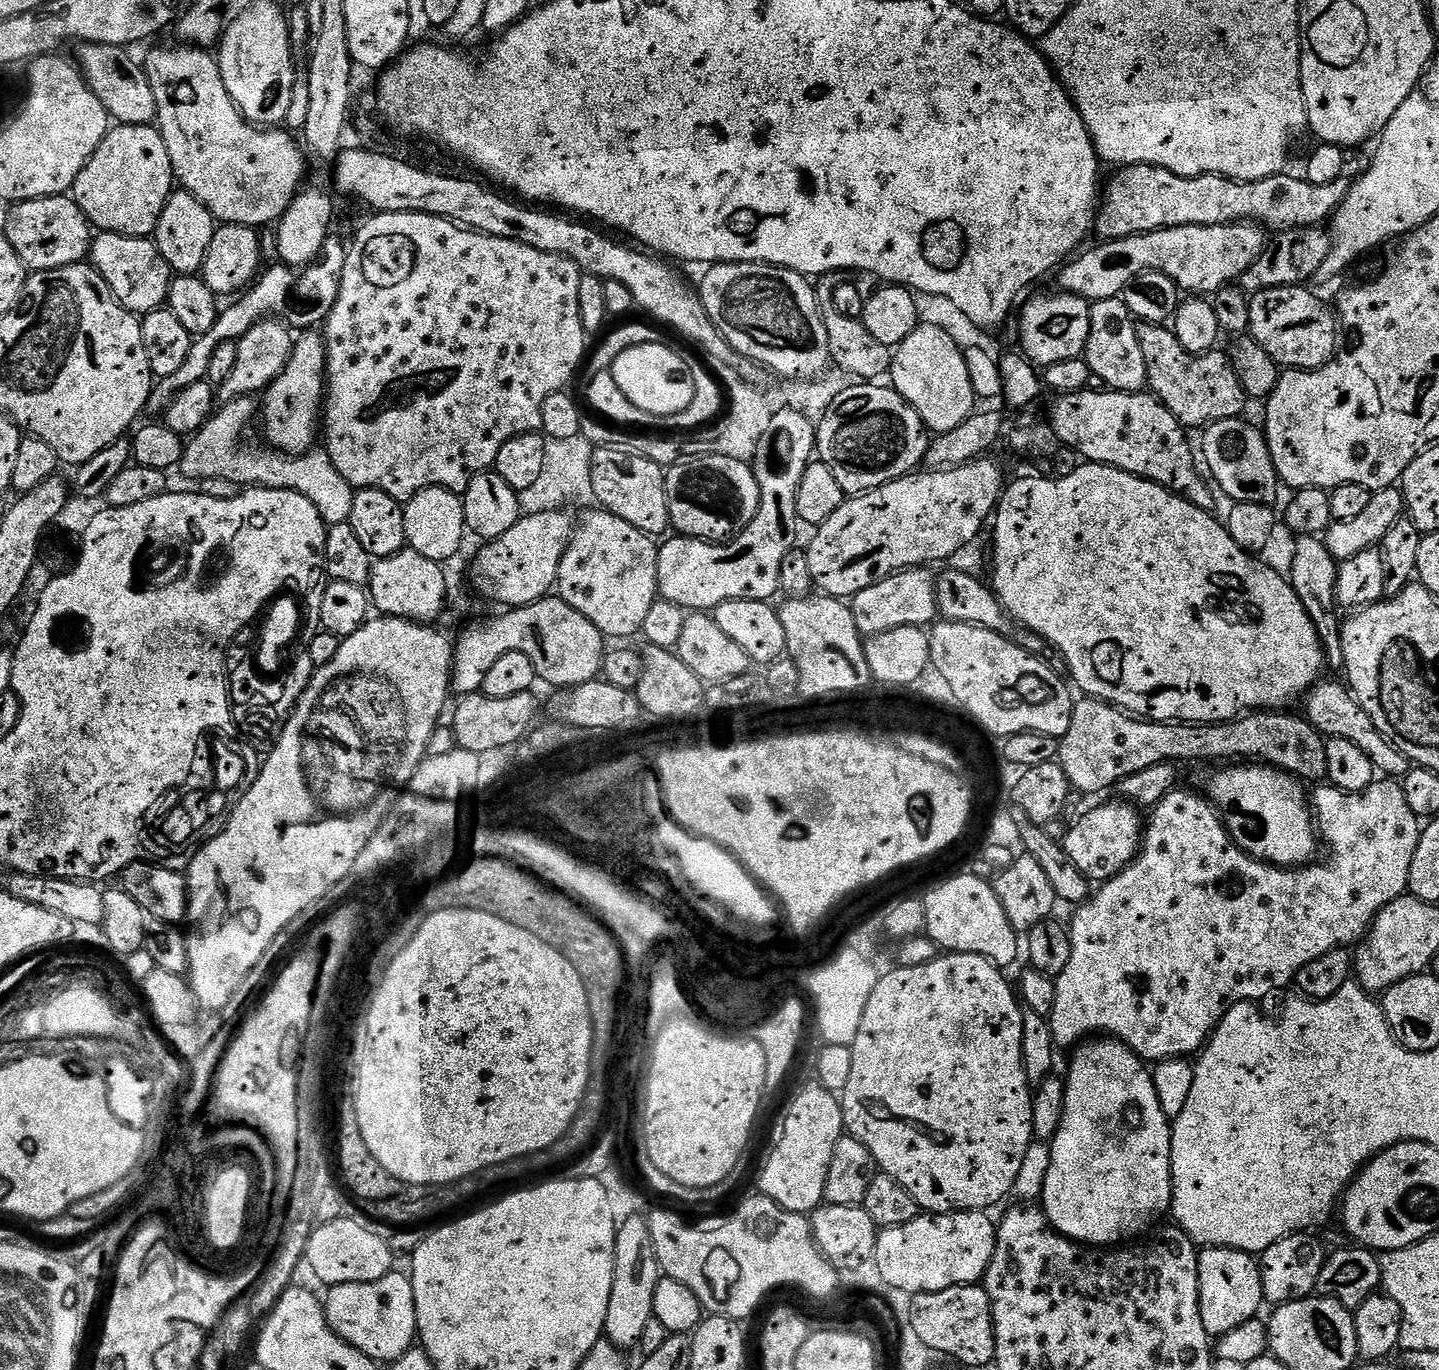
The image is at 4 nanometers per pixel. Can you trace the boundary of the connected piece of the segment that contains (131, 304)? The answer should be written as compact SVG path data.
M100 232L92 242L90 263L127 312L143 314L167 305L174 273L151 239Z

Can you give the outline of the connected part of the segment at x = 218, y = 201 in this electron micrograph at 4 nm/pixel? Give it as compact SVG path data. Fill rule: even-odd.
M195 46L179 47L152 48L142 60L144 73L154 90L154 124L160 129L162 142L166 142L175 183L183 191L194 194L220 224L244 224L257 230L263 229L263 224L275 225L301 187L304 168L306 172L306 156L301 145L288 136L280 140L279 127L251 124L240 113L234 98L230 98L230 90L226 90L226 82L222 82L211 51Z

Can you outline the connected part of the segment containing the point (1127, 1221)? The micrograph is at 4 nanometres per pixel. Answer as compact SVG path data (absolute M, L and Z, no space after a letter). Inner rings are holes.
M1092 1038L1081 1043L1071 1053L1071 1056L1072 1061L1068 1064L1068 1076L1066 1075L1064 1080L1066 1110L1062 1114L1062 1126L1058 1126L1058 1134L1050 1141L1052 1157L1050 1158L1050 1168L1046 1173L1044 1193L1042 1195L1042 1211L1047 1216L1048 1222L1053 1229L1067 1240L1074 1240L1081 1246L1120 1246L1125 1242L1132 1242L1143 1237L1145 1235L1143 1232L1151 1226L1152 1220L1158 1219L1163 1212L1165 1215L1171 1209L1172 1126L1170 1118L1162 1110L1162 1102L1158 1102L1158 1094L1154 1090L1149 1065L1141 1060L1135 1052L1130 1051L1126 1045L1120 1043L1119 1040L1115 1038Z

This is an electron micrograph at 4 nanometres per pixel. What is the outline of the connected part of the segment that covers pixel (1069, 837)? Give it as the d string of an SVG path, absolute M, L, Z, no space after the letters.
M1127 802L1100 804L1092 808L1065 836L1062 836L1062 847L1078 866L1078 870L1087 876L1089 881L1103 882L1114 878L1122 869L1131 864L1142 843L1142 816L1133 805Z

